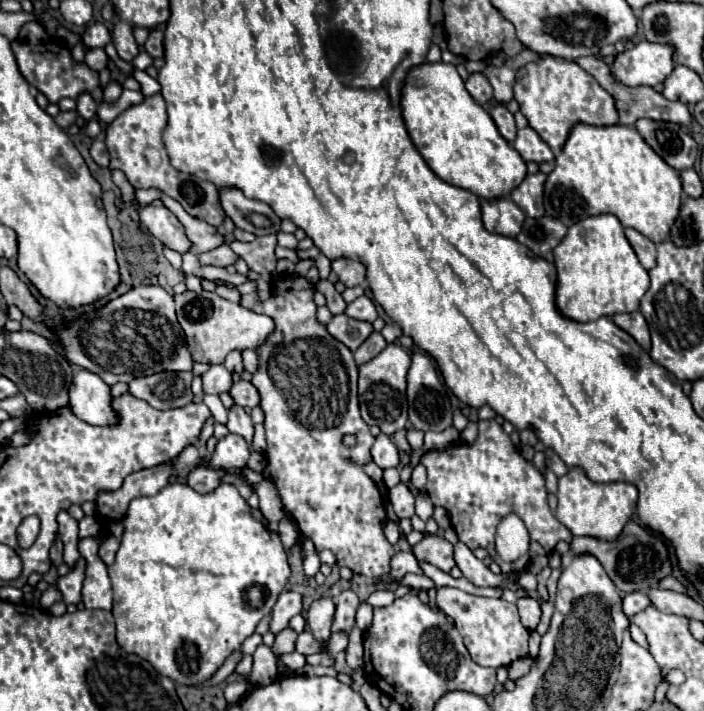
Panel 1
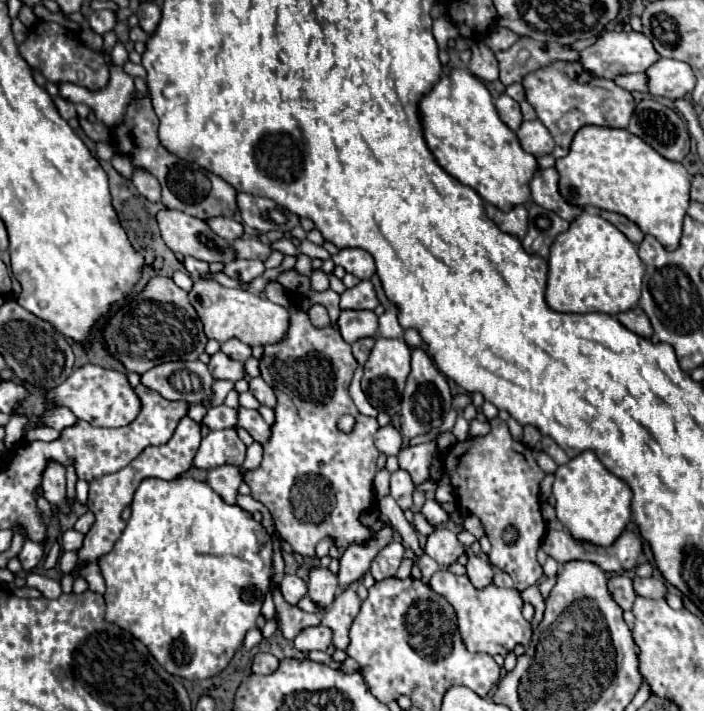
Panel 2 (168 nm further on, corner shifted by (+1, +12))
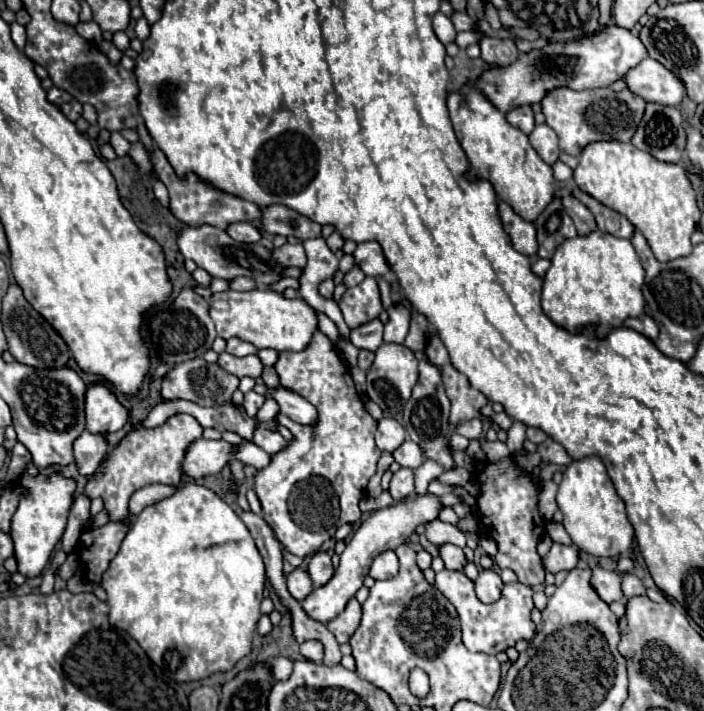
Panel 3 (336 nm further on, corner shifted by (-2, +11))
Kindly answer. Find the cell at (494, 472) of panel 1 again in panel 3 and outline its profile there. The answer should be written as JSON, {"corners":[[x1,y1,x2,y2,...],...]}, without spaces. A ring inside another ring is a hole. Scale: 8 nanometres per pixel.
{"corners":[[503,459,497,463,487,463,481,473,481,495,477,499,479,519,489,533,497,541,499,553,493,557,501,569,513,569,523,585,537,585,545,581,545,571,541,565,541,557,537,553,537,541,541,539,545,527,543,519,537,511,537,485,519,473,513,459]]}

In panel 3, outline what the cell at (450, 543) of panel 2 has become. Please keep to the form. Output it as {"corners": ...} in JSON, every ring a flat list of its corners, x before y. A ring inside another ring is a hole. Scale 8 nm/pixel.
{"corners":[[449,543,441,545,441,559,445,561,445,569,451,569,451,571,463,571,463,567,467,565,463,549]]}

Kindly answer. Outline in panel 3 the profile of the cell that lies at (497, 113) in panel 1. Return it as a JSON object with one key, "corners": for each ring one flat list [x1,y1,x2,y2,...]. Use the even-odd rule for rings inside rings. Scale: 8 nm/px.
{"corners":[[525,105,525,107,517,107,517,109,509,111,509,113,507,113,507,121,509,121,511,125,515,125,517,129,521,129,525,135,529,135,529,133,533,131,533,127,535,127,533,111,531,111,529,105]]}

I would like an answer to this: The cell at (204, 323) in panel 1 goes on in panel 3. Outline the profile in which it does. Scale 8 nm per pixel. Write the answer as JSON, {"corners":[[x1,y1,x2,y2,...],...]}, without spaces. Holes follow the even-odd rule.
{"corners":[[229,289,225,293,213,293,209,313,219,337,239,337,253,343,257,349,267,347,275,351,301,351,309,345,313,333,317,331,317,313,303,297,287,299,281,293,267,289,255,289,247,293]]}

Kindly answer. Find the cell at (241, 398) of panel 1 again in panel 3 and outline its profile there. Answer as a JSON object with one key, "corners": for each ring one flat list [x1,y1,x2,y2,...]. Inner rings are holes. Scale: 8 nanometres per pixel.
{"corners":[[269,389,269,397,279,403,281,413,285,413,289,419,301,425,313,425,313,421,317,421,317,409,313,409,313,405,309,405,309,401,305,401,301,395,287,389]]}

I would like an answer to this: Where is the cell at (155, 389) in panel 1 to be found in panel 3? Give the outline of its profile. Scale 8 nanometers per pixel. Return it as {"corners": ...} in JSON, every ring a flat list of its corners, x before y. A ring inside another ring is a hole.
{"corners":[[197,357,193,361,185,361,185,363,175,365,163,377,161,395,163,395,163,399,189,399,189,401,203,405,203,407,215,407,215,405,229,403,237,387,239,387,237,377,233,377,231,373,225,373,225,369,221,369,221,365,205,363,205,359]]}

